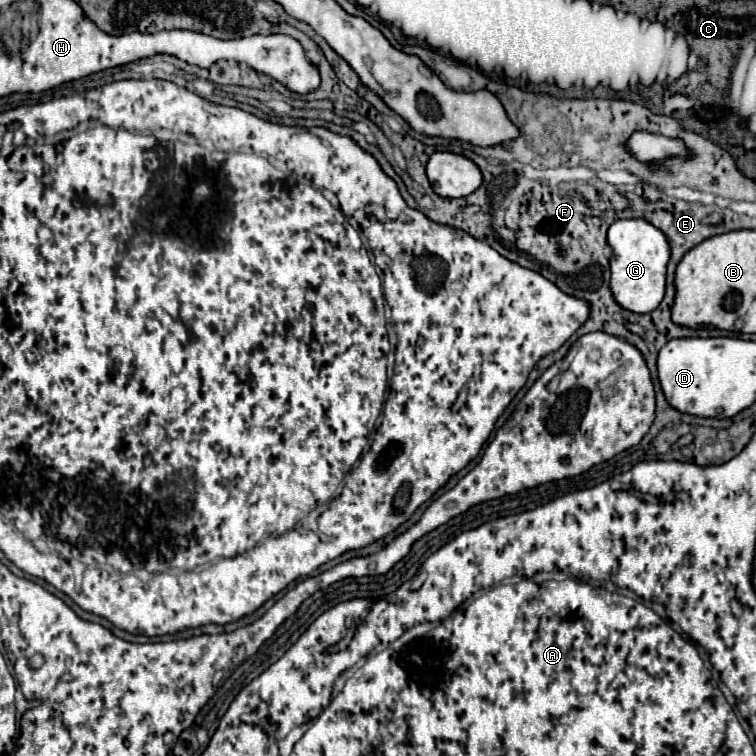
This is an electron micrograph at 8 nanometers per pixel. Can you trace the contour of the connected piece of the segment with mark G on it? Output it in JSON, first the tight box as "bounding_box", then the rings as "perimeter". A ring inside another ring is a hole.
{"bounding_box":[607,220,669,314],"perimeter":[[[615,220],[607,230],[607,244],[613,254],[609,258],[611,280],[609,288],[621,308],[637,314],[647,314],[659,306],[665,294],[665,266],[669,262],[669,244],[661,230],[647,220]]]}

